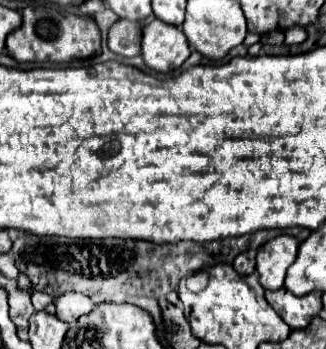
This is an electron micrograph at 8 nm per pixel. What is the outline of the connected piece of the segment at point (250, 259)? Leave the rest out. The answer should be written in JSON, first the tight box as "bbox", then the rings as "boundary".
{"bbox":[232,250,256,274],"boundary":[[[246,250],[246,252],[238,254],[234,258],[232,266],[238,274],[252,274],[256,270],[256,250]]]}

